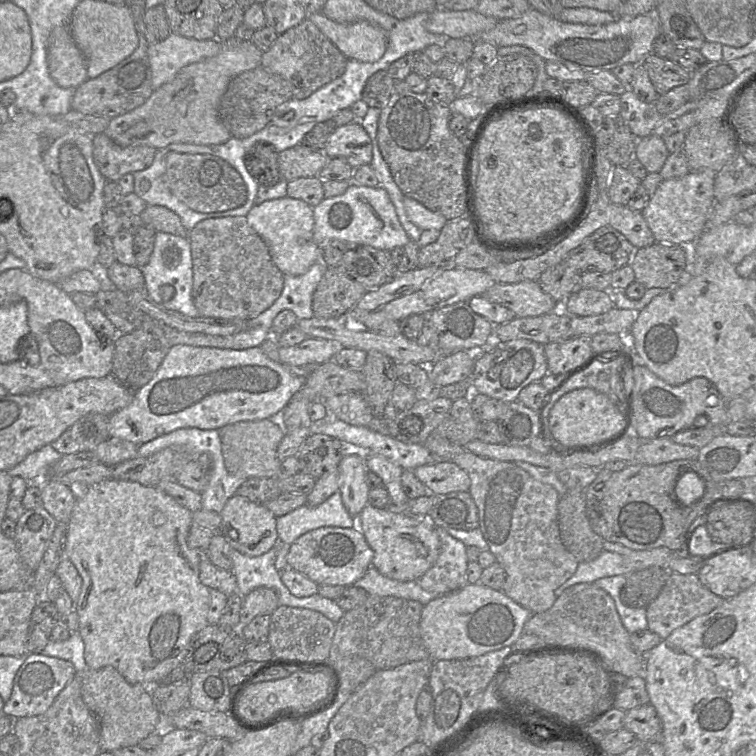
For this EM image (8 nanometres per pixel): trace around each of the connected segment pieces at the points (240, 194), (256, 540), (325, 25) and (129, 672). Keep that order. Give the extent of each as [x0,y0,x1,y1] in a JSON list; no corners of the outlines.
[[165,151,248,212],[219,494,278,556],[310,13,387,62],[63,478,210,686]]

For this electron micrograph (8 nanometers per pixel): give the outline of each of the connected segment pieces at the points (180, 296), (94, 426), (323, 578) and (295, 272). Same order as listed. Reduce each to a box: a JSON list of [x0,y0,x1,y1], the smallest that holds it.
[[142,232,199,317],[51,413,110,455],[286,527,373,587],[247,196,322,276]]

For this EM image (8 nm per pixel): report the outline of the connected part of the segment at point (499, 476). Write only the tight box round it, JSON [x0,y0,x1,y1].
[423,433,579,614]

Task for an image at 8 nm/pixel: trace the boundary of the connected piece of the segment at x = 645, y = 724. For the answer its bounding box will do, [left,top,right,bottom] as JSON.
[623,704,662,743]

